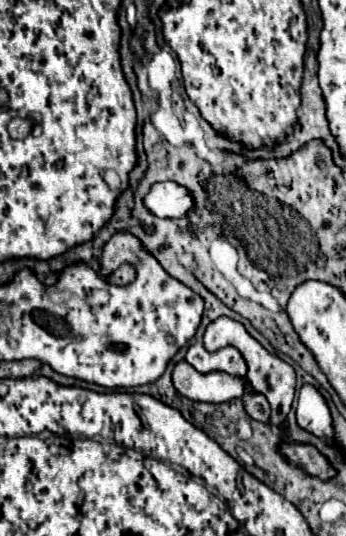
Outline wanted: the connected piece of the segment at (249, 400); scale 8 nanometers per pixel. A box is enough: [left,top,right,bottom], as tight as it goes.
[242,396,270,424]

